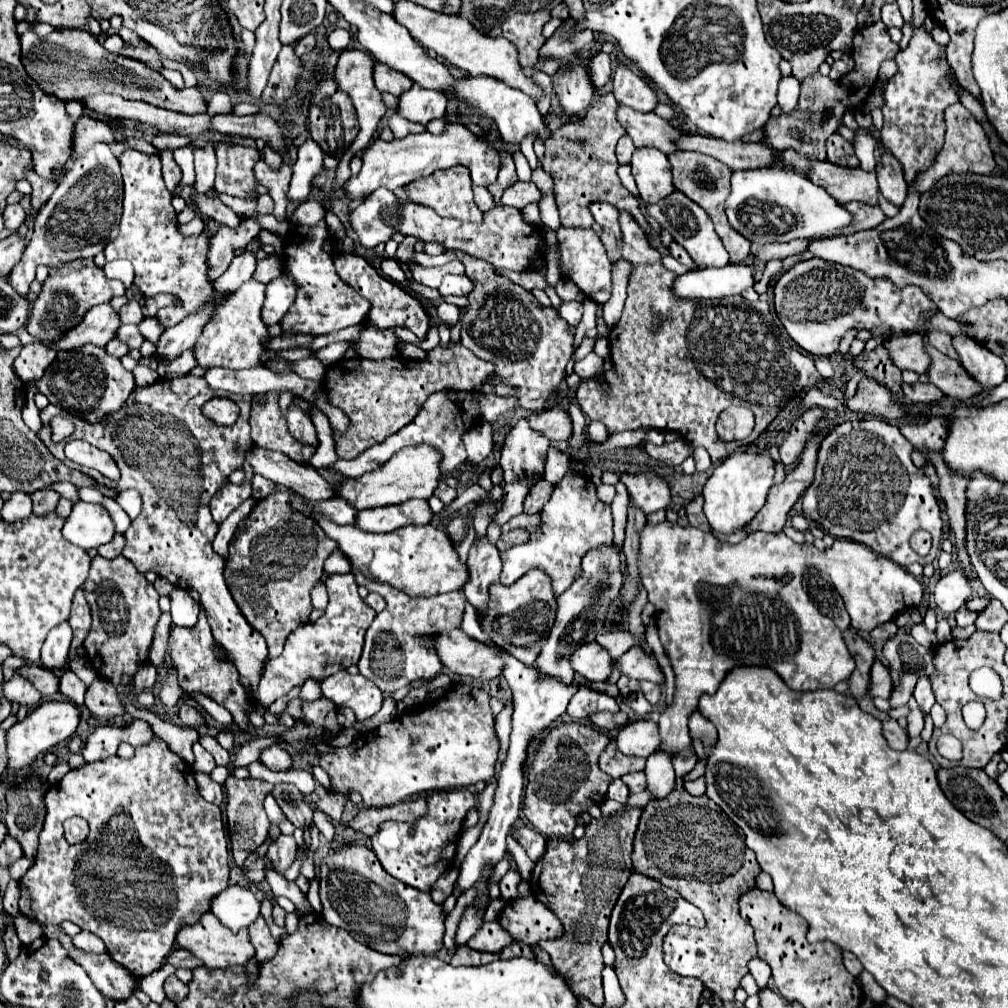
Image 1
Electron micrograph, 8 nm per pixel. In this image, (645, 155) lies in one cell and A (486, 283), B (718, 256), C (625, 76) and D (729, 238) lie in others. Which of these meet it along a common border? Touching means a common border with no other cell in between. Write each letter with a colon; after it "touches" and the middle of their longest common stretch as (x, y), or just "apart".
A: apart
B: touches (660, 199)
C: apart
D: touches (671, 172)

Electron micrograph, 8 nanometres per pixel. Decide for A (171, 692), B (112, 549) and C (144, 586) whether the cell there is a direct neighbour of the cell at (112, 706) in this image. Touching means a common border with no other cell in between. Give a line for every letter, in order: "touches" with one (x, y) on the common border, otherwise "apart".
A: apart
B: apart
C: touches (114, 688)

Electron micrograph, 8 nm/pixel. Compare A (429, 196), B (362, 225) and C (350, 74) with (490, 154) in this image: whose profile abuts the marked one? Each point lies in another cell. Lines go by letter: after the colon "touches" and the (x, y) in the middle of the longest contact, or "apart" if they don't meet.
A: touches (439, 170)
B: touches (379, 188)
C: touches (346, 181)

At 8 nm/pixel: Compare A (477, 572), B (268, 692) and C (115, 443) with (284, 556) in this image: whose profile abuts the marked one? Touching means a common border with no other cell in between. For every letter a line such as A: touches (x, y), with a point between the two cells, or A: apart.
A: apart
B: touches (286, 639)
C: touches (242, 612)

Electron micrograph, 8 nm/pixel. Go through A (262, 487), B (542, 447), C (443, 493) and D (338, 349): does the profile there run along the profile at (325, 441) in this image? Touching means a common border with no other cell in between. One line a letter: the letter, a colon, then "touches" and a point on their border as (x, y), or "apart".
A: apart
B: apart
C: apart
D: apart

